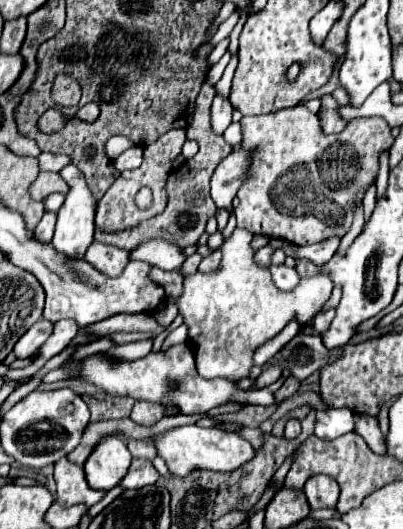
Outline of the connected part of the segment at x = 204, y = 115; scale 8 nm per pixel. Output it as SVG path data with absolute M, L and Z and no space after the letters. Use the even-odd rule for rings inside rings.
M205 82L199 96L197 96L197 102L195 102L194 115L191 125L186 129L187 139L197 140L199 144L199 152L183 162L183 166L177 166L171 174L169 174L169 180L167 180L167 194L169 194L169 204L167 208L163 210L163 214L157 214L133 228L127 228L127 230L121 230L121 232L103 232L103 230L95 230L95 240L103 242L103 244L111 244L111 246L117 246L117 248L123 248L123 250L131 250L135 248L137 244L141 244L143 240L149 240L149 238L163 238L175 246L193 246L197 244L199 236L205 232L205 224L207 220L217 212L217 206L215 202L211 200L209 196L209 180L211 180L211 174L215 170L215 166L231 154L233 146L225 142L223 134L215 134L213 128L211 128L211 102L215 98L215 86Z

